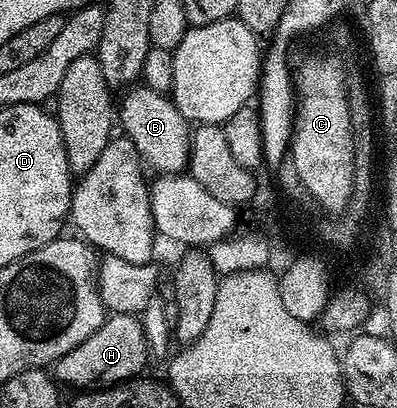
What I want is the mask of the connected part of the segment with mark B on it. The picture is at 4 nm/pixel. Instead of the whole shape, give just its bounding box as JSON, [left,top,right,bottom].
[118,84,193,175]

